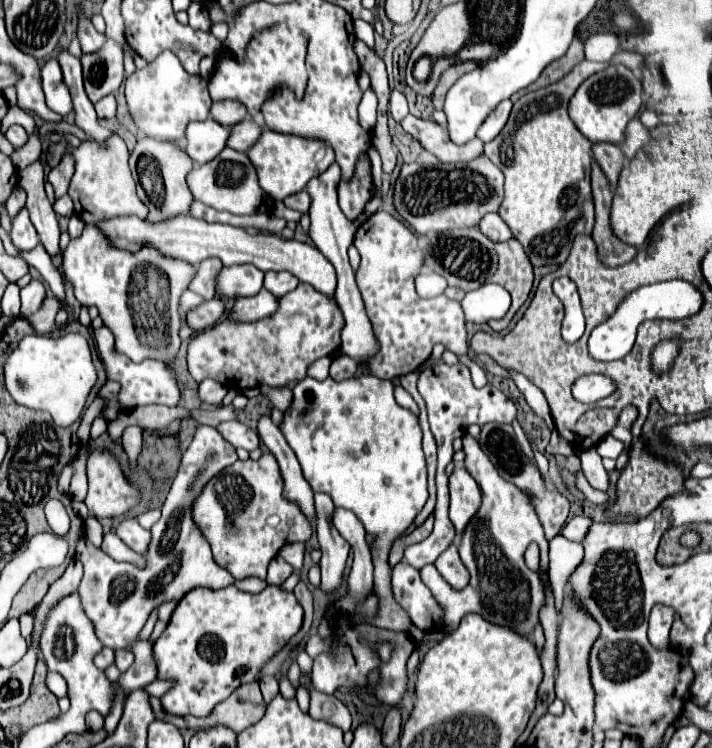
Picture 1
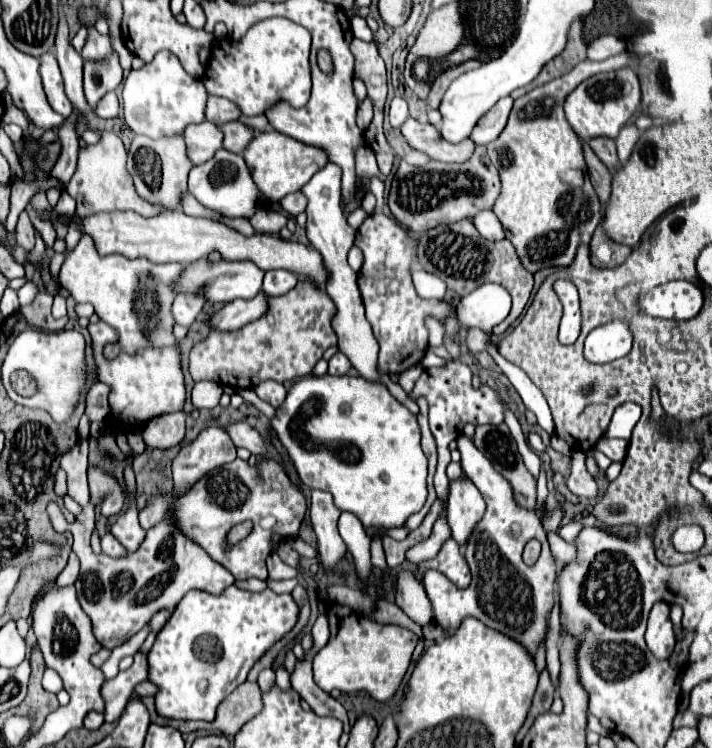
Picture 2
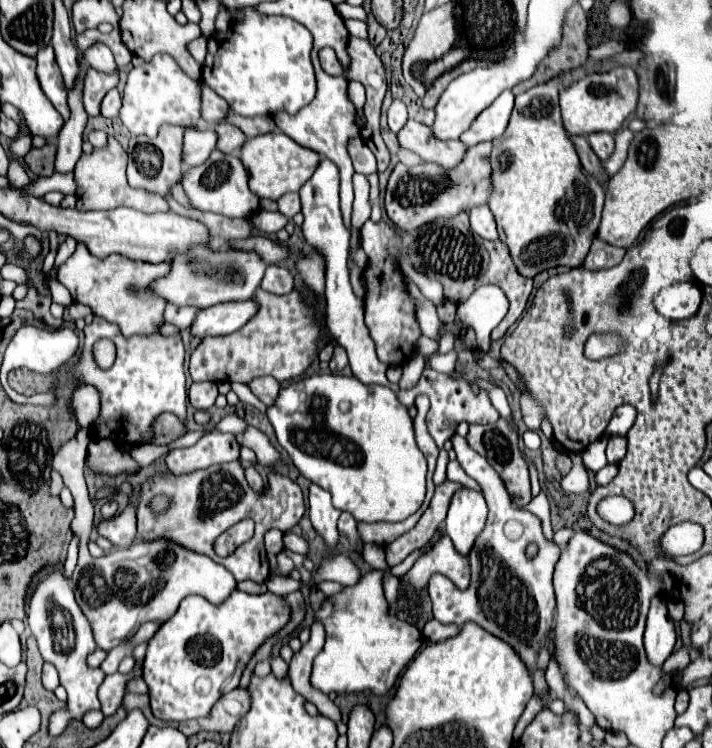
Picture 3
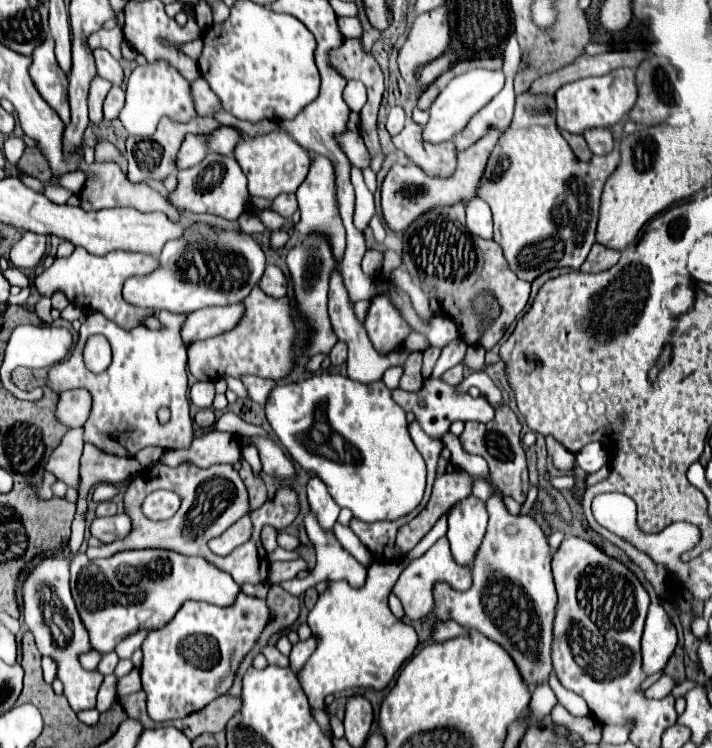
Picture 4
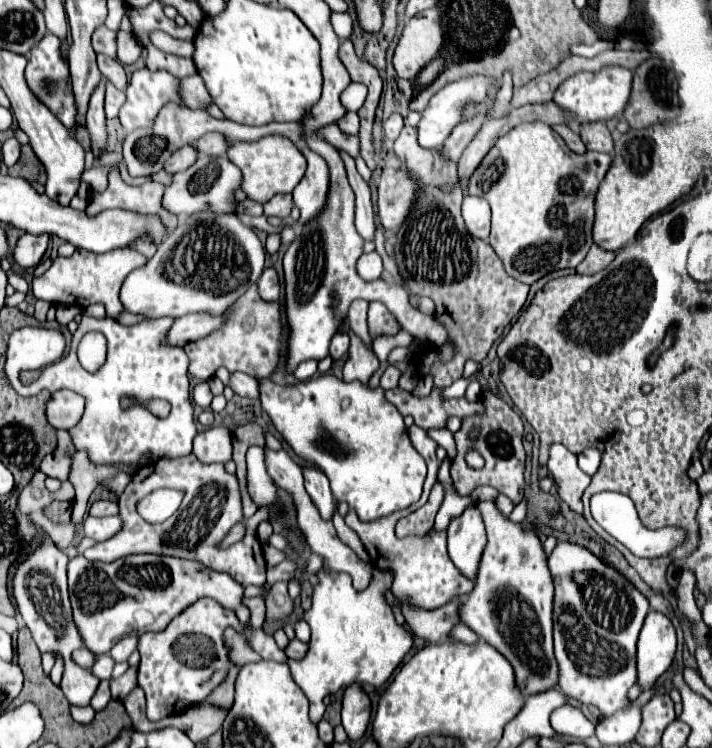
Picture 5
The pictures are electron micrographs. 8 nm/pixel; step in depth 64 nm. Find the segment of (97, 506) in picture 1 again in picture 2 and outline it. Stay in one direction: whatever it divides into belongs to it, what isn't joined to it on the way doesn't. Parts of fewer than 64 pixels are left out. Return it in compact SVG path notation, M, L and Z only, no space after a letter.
M88 468L88 482L90 482L90 492L92 492L92 502L102 504L100 512L110 518L116 516L122 506L124 506L124 496L122 488L118 486L116 478L108 476L100 468Z

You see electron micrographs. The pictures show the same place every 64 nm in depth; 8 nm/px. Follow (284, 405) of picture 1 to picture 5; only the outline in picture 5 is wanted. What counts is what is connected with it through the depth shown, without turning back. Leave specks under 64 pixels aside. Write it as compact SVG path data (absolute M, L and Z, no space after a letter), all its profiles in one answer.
M232 372L230 374L230 384L228 384L238 396L244 398L258 398L258 380L250 374L244 372Z

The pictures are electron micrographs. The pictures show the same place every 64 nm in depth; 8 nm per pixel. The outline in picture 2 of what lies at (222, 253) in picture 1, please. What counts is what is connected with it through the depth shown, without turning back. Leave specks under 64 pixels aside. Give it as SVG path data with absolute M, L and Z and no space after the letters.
M54 210L42 212L44 220L56 220L60 218L66 226L76 220L78 230L82 234L88 234L94 240L94 246L100 256L108 254L122 254L126 258L146 258L154 264L162 262L190 262L200 256L208 256L212 250L218 250L224 260L252 260L262 270L274 270L274 268L286 268L290 272L298 272L308 276L316 286L324 286L328 280L328 272L324 268L320 252L316 252L310 246L282 240L278 236L270 234L254 234L254 236L242 236L240 232L230 230L228 226L208 220L208 218L194 218L186 216L182 210L164 210L158 216L144 218L132 210L120 210L110 214L92 214L86 218L78 216L60 216Z

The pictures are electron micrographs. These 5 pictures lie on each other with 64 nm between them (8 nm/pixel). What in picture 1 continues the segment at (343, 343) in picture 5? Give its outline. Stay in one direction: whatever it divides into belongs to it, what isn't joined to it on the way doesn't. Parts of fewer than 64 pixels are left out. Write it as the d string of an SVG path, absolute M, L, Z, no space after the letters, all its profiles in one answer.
M336 356L332 358L332 366L330 366L330 378L334 380L346 380L352 378L356 372L358 364L352 362L348 356Z

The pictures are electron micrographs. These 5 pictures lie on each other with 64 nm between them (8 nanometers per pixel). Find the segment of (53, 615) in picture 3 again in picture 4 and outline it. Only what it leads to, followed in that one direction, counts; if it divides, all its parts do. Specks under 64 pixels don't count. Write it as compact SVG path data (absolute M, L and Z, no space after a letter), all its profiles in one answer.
M44 554L36 558L34 566L28 570L22 584L22 616L26 626L36 638L36 646L42 656L50 656L58 664L58 678L64 684L64 696L68 698L74 712L88 710L96 706L96 694L104 680L100 672L84 670L78 662L78 654L88 652L88 632L80 624L72 594L70 594L70 576L68 576L68 558L62 554Z

